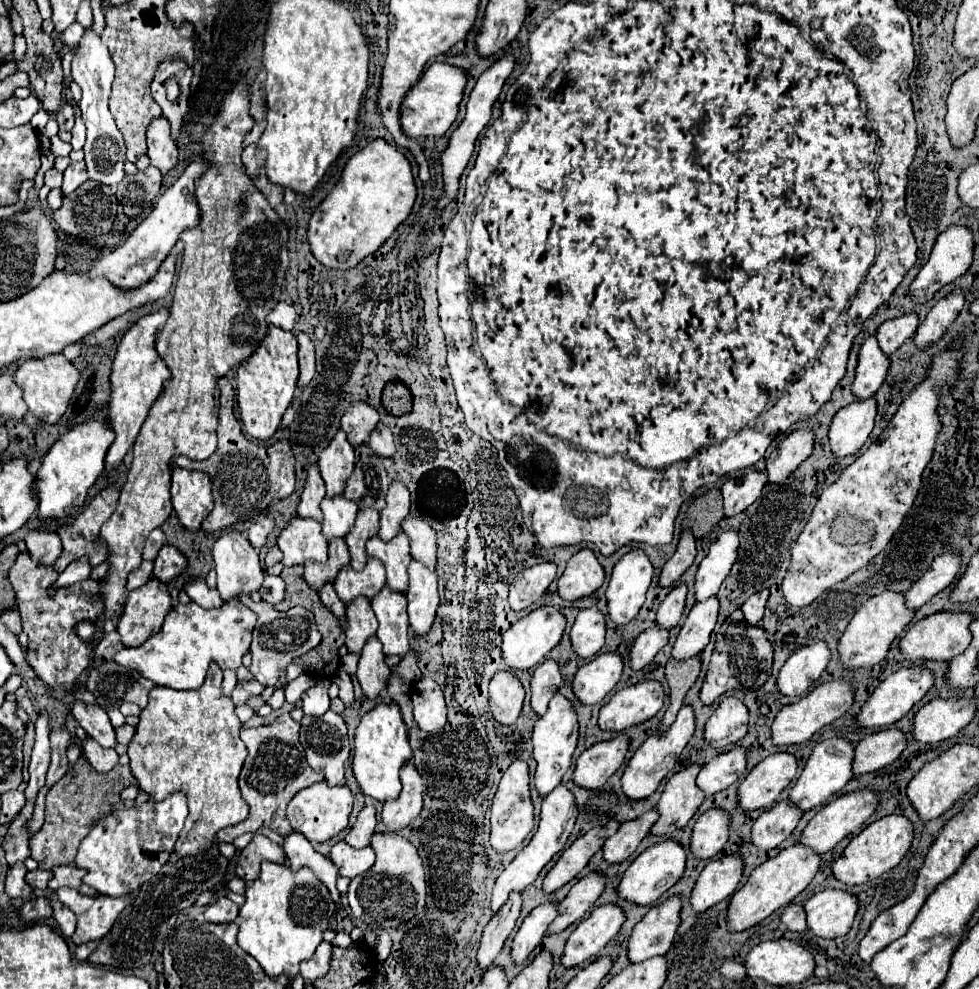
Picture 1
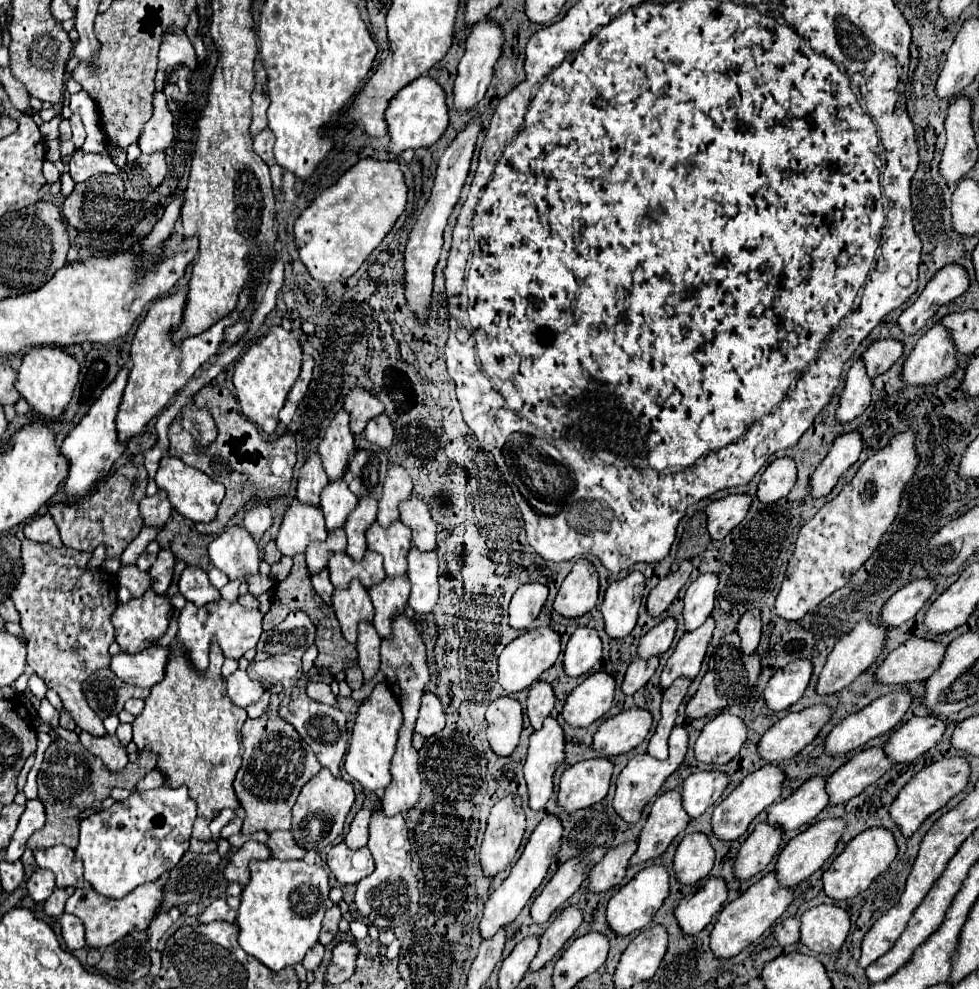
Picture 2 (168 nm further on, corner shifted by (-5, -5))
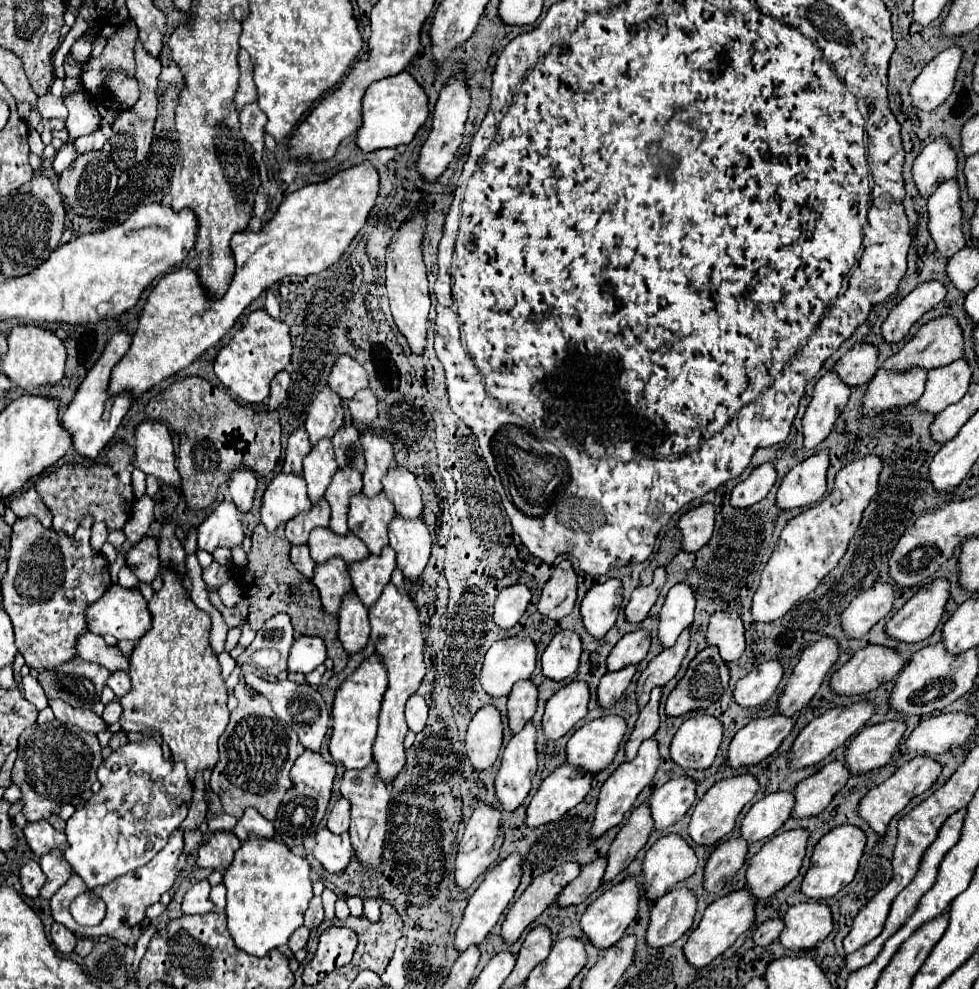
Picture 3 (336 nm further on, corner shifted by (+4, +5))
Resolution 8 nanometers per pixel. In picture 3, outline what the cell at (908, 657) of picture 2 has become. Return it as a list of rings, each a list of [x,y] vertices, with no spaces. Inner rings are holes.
[[[868,645],[856,651],[852,659],[830,677],[830,689],[844,697],[864,695],[878,685],[892,681],[904,665],[906,661],[896,651],[880,645]]]

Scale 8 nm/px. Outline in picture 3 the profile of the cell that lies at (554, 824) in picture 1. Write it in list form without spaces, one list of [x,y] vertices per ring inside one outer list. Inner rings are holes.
[[[518,853],[510,855],[508,859],[504,859],[500,865],[496,865],[486,877],[484,881],[480,883],[480,887],[474,891],[474,895],[470,897],[468,901],[468,907],[464,911],[464,917],[462,917],[462,923],[460,927],[456,929],[456,935],[454,935],[454,949],[458,953],[466,951],[470,945],[480,945],[484,941],[484,937],[490,933],[490,929],[498,923],[502,911],[508,907],[508,903],[512,901],[514,897],[514,891],[520,883],[520,877],[522,877],[522,861],[518,857]]]

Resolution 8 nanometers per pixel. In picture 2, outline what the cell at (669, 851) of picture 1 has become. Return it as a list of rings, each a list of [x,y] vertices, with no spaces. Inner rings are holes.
[[[649,865],[641,869],[625,887],[615,893],[607,905],[607,923],[611,929],[619,935],[629,935],[637,929],[643,929],[649,925],[653,915],[659,911],[663,901],[669,895],[669,883],[671,883],[671,873],[665,865]]]

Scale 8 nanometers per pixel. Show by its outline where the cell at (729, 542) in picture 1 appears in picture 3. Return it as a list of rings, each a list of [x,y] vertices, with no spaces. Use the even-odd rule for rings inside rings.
[[[674,585],[658,613],[658,643],[666,649],[690,627],[694,617],[694,593],[688,585]]]

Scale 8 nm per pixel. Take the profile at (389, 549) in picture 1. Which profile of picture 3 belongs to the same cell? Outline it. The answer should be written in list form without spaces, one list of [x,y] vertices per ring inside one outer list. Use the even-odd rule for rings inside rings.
[[[358,493],[350,499],[348,529],[366,543],[370,553],[376,555],[388,545],[388,521],[392,521],[394,515],[394,505],[384,493],[378,493],[370,499]]]

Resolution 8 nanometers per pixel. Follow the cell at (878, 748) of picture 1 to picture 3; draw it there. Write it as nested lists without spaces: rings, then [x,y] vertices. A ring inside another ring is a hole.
[[[832,761],[824,765],[818,773],[806,777],[802,783],[794,787],[794,807],[792,807],[792,817],[794,819],[806,819],[818,815],[830,801],[832,797],[846,785],[850,773],[846,773],[842,761]]]

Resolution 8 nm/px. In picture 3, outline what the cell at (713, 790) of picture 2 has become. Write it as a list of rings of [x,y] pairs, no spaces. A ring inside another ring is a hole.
[[[676,777],[654,789],[648,797],[648,807],[654,819],[654,829],[666,829],[678,823],[684,813],[694,805],[696,781],[690,777]]]

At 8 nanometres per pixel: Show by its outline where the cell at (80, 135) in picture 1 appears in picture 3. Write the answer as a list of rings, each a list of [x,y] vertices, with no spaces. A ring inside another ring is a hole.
[[[46,93],[42,97],[38,97],[38,111],[42,117],[46,119],[52,119],[52,117],[58,117],[58,119],[66,119],[68,117],[68,111],[64,109],[62,105],[62,97],[54,97],[52,93]]]

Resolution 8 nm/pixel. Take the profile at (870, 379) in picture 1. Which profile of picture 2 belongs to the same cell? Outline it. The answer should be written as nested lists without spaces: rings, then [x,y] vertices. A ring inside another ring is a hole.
[[[855,359],[849,373],[847,373],[847,383],[845,389],[841,391],[841,401],[837,409],[837,421],[847,423],[855,417],[859,417],[871,403],[871,391],[873,391],[873,381],[865,371],[863,359]]]

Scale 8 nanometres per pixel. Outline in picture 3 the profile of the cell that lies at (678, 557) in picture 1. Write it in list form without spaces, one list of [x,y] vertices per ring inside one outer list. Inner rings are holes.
[[[658,567],[654,571],[654,579],[648,587],[636,587],[626,609],[624,609],[624,615],[626,615],[626,621],[630,623],[640,623],[646,619],[650,607],[656,603],[658,599],[658,593],[662,591],[662,585],[664,585],[664,567]]]

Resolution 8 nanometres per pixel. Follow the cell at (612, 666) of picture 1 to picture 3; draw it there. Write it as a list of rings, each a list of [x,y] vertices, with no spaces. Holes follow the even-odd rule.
[[[572,681],[560,691],[556,691],[548,703],[542,717],[542,733],[550,741],[564,737],[584,715],[590,701],[590,691],[584,681]]]

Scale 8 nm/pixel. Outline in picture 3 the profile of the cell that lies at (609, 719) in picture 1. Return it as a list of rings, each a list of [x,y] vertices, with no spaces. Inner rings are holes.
[[[602,717],[602,719],[594,719],[594,721],[588,721],[586,725],[582,725],[568,741],[566,745],[566,761],[572,765],[572,767],[582,767],[584,771],[596,775],[600,771],[604,771],[612,761],[614,761],[614,755],[618,751],[618,745],[622,741],[626,733],[626,723],[622,717]]]

